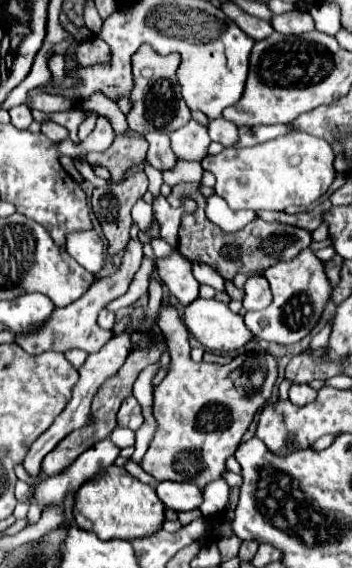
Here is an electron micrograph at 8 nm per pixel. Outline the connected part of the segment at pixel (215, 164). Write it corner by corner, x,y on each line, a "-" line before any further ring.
290,133
254,147
222,149
218,155
202,159
202,167
214,173
216,193
232,209
274,209
284,211
290,205
308,207
332,185
334,171
332,147
308,133

